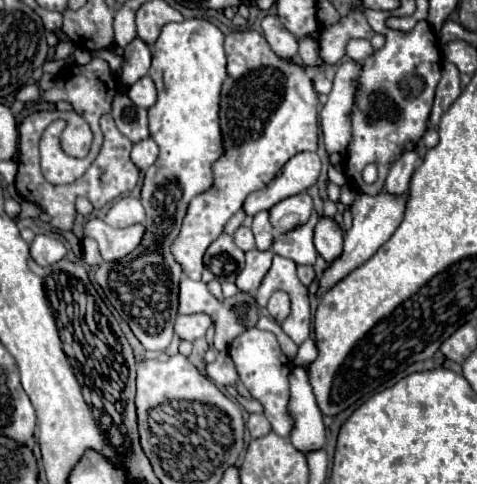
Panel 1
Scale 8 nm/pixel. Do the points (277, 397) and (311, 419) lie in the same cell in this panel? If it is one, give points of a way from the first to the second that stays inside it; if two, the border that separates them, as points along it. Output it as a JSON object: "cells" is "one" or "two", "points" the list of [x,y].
{"cells":"two","points":[[288,437],[289,431],[292,427],[292,420],[288,418],[287,411],[288,378],[291,374],[293,367]]}

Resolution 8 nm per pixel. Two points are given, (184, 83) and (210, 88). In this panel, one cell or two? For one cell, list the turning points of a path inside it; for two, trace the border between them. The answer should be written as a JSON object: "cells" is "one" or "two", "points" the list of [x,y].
{"cells":"one","points":[[197,84]]}

